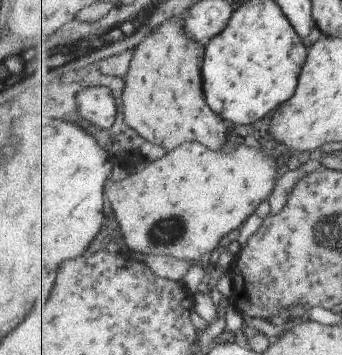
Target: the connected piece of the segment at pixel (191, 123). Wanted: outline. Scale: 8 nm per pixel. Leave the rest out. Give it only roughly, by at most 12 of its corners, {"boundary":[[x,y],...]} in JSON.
{"boundary":[[183,16],[136,46],[125,120],[166,152],[217,150],[227,122],[205,100],[206,45]]}

